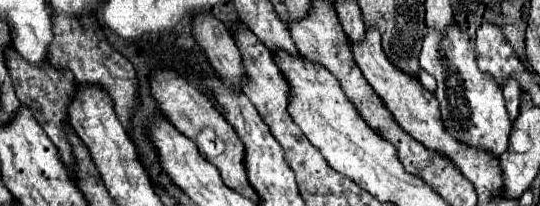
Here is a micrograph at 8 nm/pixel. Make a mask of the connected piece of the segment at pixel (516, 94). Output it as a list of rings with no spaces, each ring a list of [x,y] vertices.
[[[510,79],[510,81],[506,81],[506,83],[504,83],[502,93],[504,93],[504,99],[506,99],[506,109],[508,109],[510,121],[514,123],[514,121],[516,121],[516,115],[520,113],[520,99],[522,99],[522,91],[520,91],[518,83]]]

